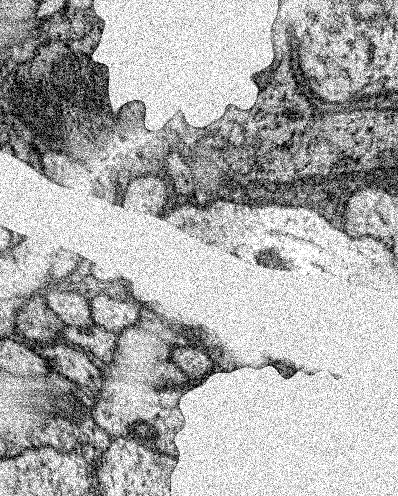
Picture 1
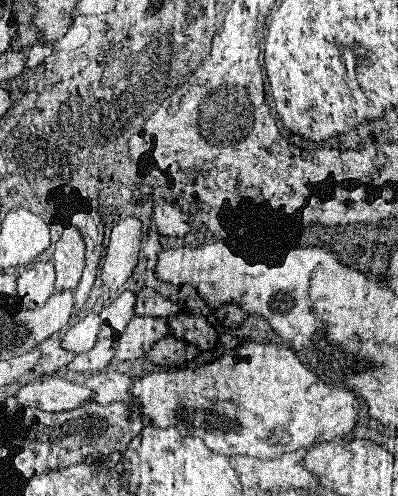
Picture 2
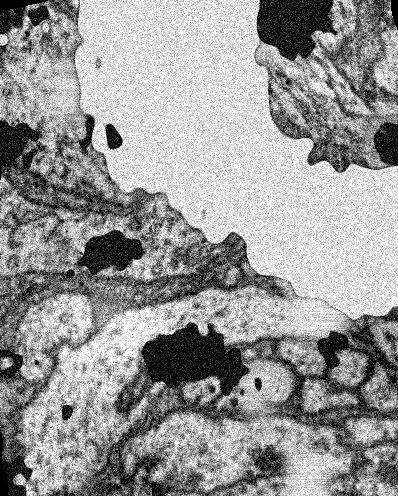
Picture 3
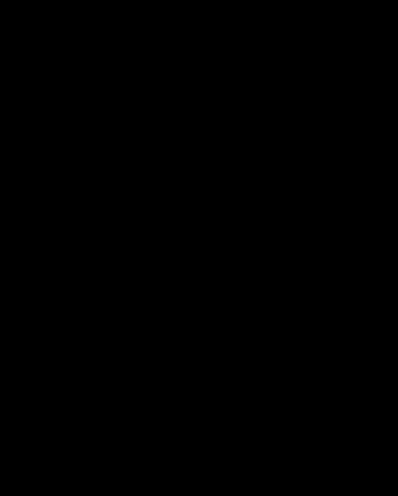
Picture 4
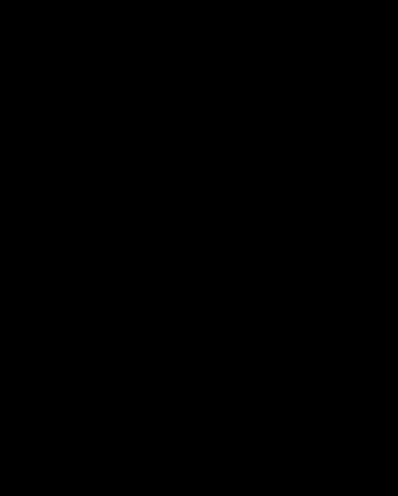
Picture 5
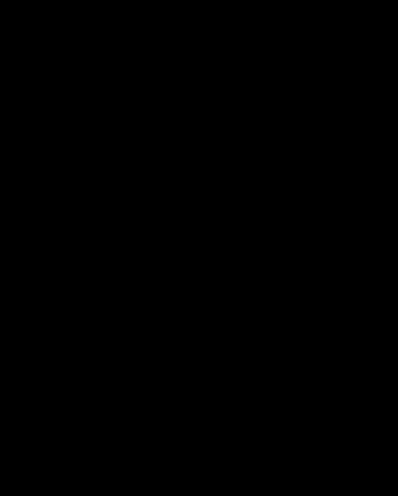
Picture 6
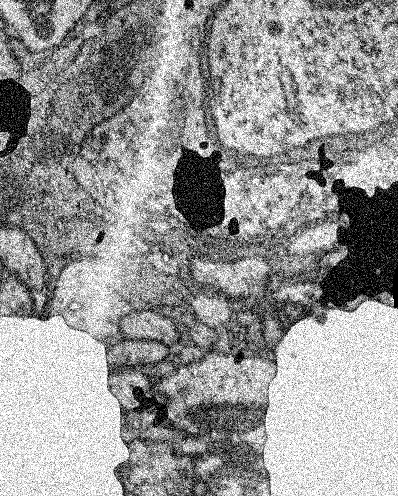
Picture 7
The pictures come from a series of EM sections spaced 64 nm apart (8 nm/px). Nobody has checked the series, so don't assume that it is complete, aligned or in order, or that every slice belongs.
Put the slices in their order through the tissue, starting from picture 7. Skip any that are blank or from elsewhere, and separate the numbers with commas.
7, 2, 1, 3

